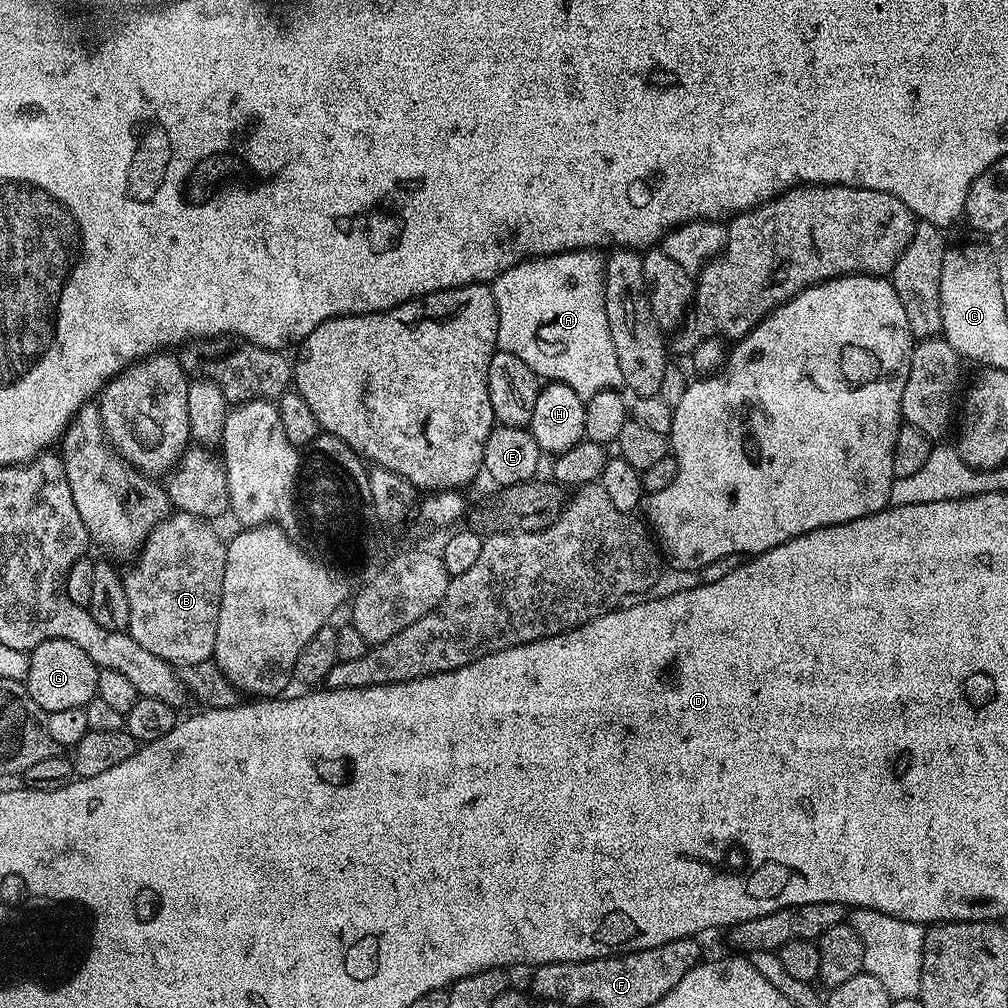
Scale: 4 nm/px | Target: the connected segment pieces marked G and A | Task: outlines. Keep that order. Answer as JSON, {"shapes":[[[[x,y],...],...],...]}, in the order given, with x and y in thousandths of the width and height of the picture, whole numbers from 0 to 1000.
{"shapes":[[[[47,635],[32,644],[29,650],[26,682],[30,692],[38,696],[43,706],[84,702],[96,689],[98,668],[99,664],[81,641],[68,635]]],[[[576,248],[574,250],[555,250],[549,254],[534,254],[516,259],[509,266],[503,266],[501,270],[496,271],[494,277],[487,279],[486,285],[490,292],[490,300],[494,308],[494,335],[492,340],[495,348],[510,351],[510,355],[518,355],[526,367],[530,367],[537,378],[551,379],[565,383],[569,391],[579,398],[584,397],[589,391],[597,387],[615,387],[619,385],[619,376],[617,375],[617,363],[613,363],[613,351],[609,351],[609,335],[605,335],[605,319],[601,315],[601,296],[599,295],[599,268],[601,258],[594,249]]]]}

